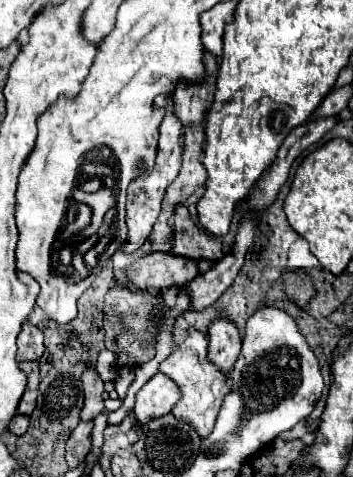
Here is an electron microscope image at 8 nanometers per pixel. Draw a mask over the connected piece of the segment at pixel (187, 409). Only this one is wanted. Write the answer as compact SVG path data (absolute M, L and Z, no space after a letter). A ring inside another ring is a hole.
M190 327L188 337L182 341L182 345L178 345L178 349L168 359L164 359L158 367L158 371L168 375L182 391L182 399L174 405L172 415L178 419L190 421L190 425L194 425L194 429L196 429L196 433L200 433L200 437L206 437L206 433L210 433L210 429L214 427L222 399L230 391L228 375L214 369L214 365L210 365L206 355L208 355L206 333Z

